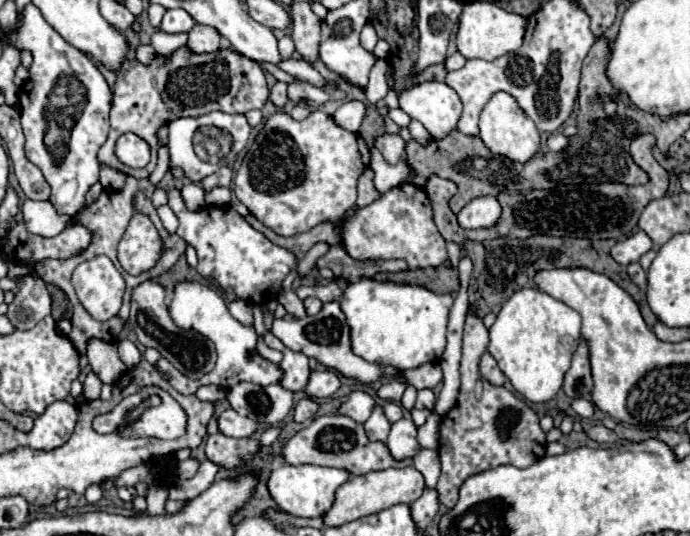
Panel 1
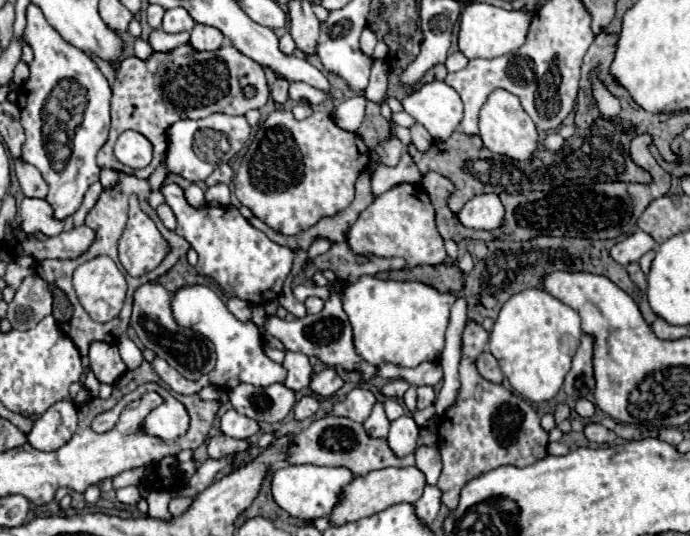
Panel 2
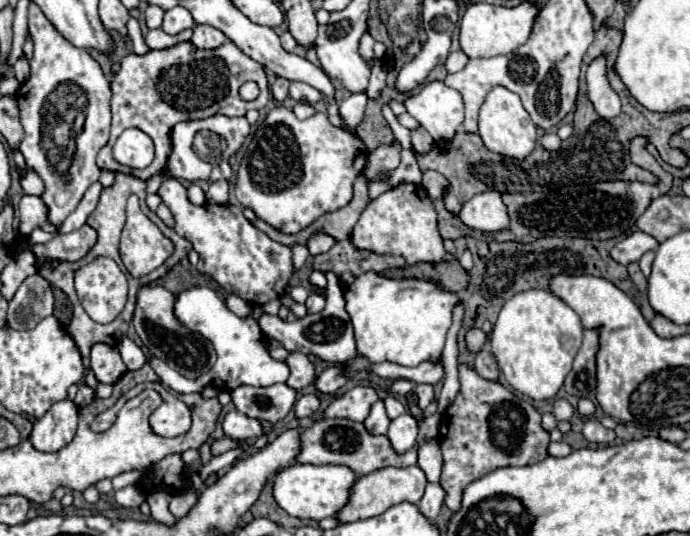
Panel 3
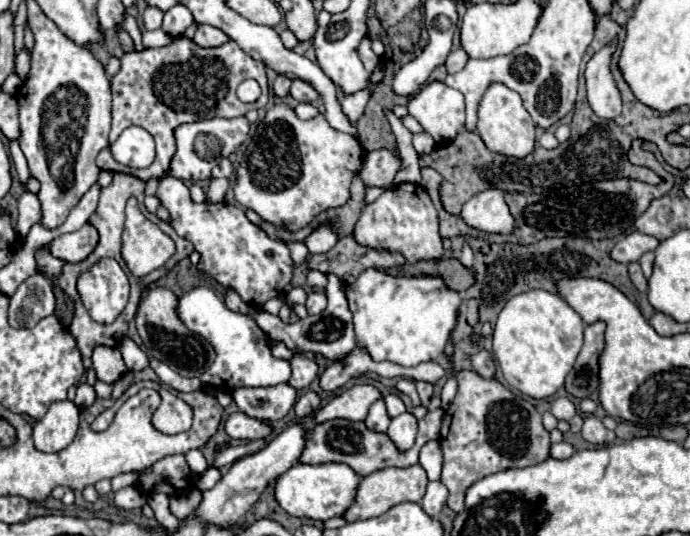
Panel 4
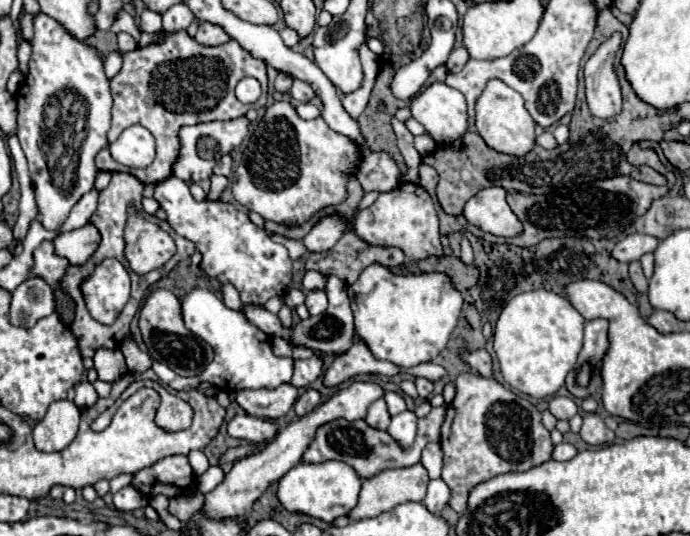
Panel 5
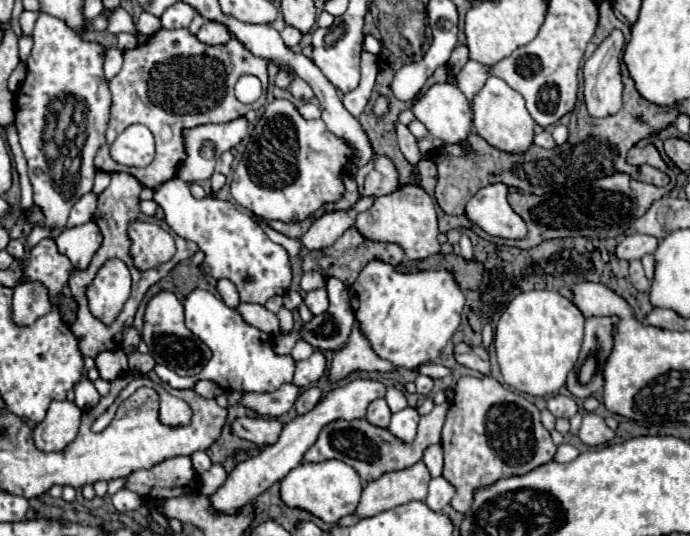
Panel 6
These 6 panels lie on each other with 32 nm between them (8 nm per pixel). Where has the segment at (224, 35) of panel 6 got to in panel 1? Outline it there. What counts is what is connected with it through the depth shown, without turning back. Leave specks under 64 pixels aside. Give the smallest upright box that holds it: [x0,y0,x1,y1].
[188,24,222,52]

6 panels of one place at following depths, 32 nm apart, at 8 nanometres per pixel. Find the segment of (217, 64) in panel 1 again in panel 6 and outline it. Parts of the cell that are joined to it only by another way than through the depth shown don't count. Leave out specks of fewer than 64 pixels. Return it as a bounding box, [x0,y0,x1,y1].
[94,28,268,190]

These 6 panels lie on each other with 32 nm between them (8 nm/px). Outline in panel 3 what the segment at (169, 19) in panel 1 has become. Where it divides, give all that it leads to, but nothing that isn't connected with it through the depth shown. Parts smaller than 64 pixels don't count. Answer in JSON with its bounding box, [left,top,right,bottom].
[162,6,194,34]

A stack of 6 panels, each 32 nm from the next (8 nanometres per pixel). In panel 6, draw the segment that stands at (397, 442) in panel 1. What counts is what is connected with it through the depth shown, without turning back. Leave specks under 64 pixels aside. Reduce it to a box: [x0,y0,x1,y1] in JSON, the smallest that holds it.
[388,406,420,442]

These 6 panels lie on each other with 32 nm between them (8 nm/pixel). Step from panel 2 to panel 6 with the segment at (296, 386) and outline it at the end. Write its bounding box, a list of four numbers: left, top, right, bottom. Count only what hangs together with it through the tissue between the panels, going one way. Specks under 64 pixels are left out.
[294,350,326,388]

